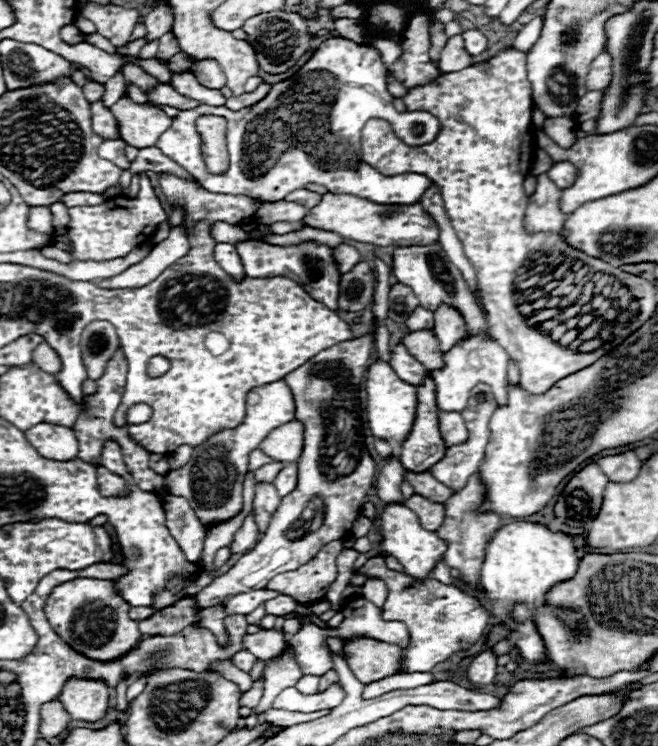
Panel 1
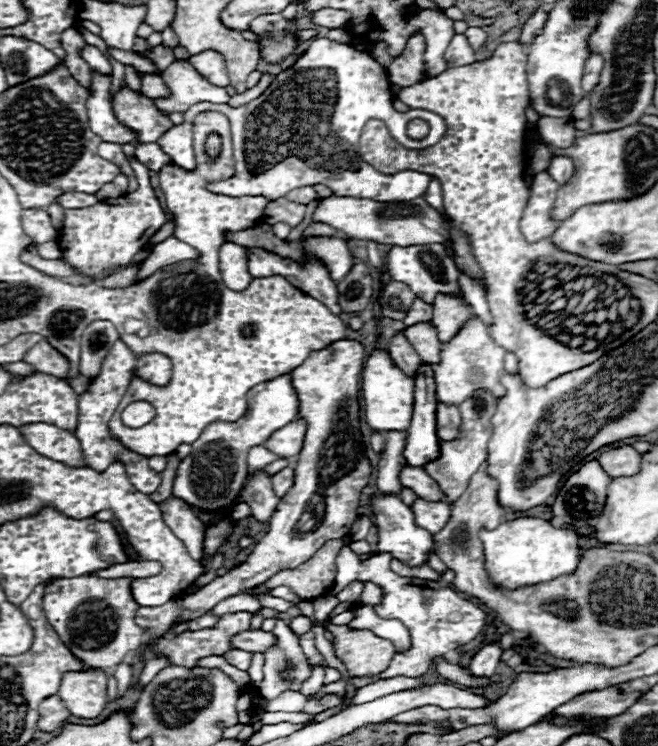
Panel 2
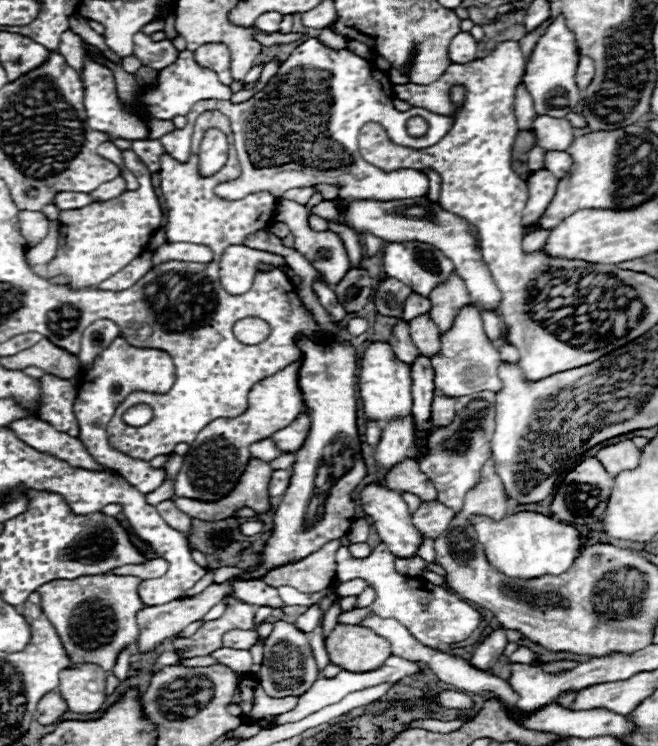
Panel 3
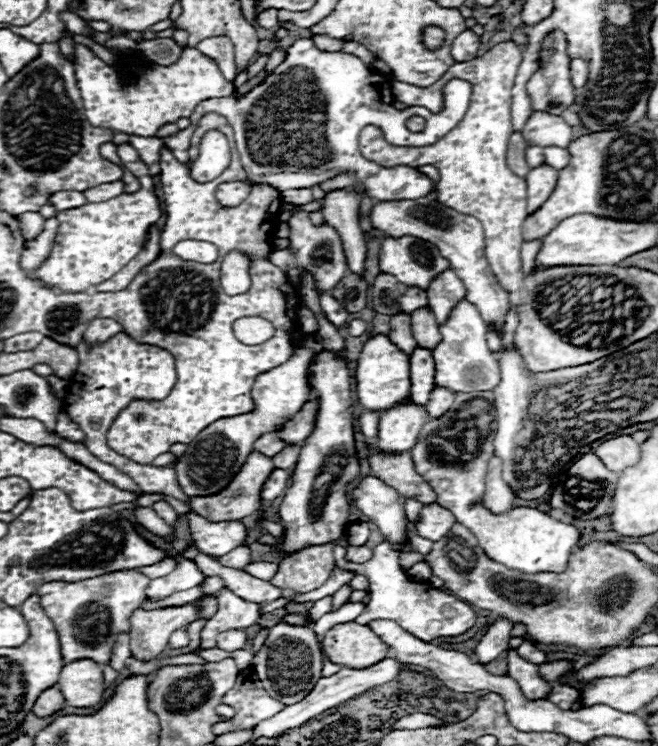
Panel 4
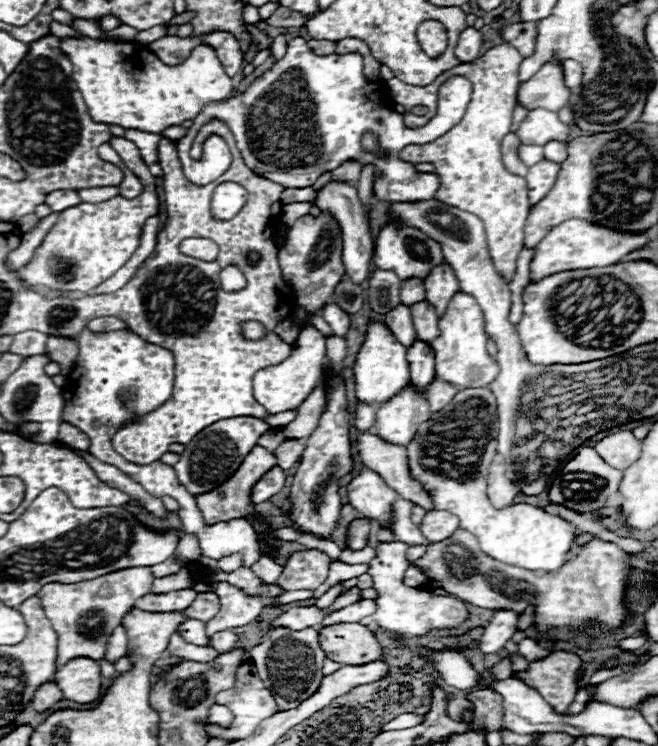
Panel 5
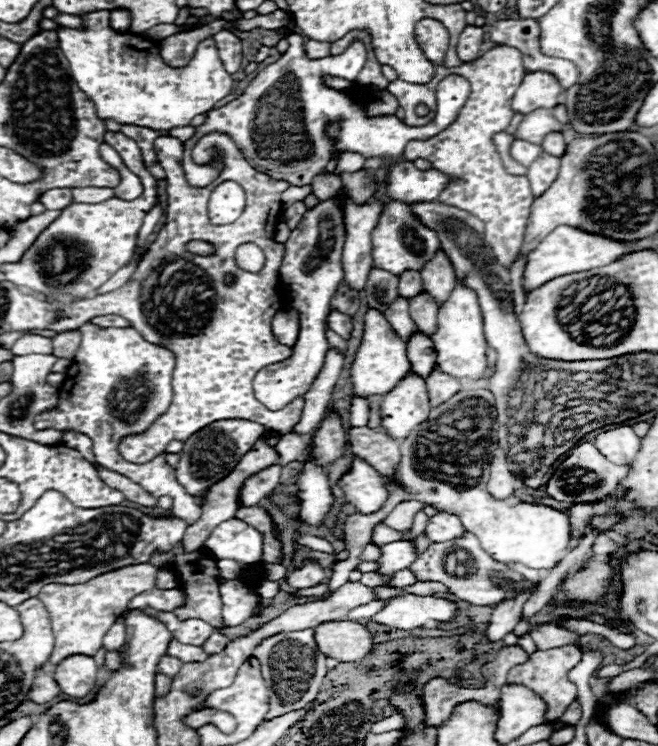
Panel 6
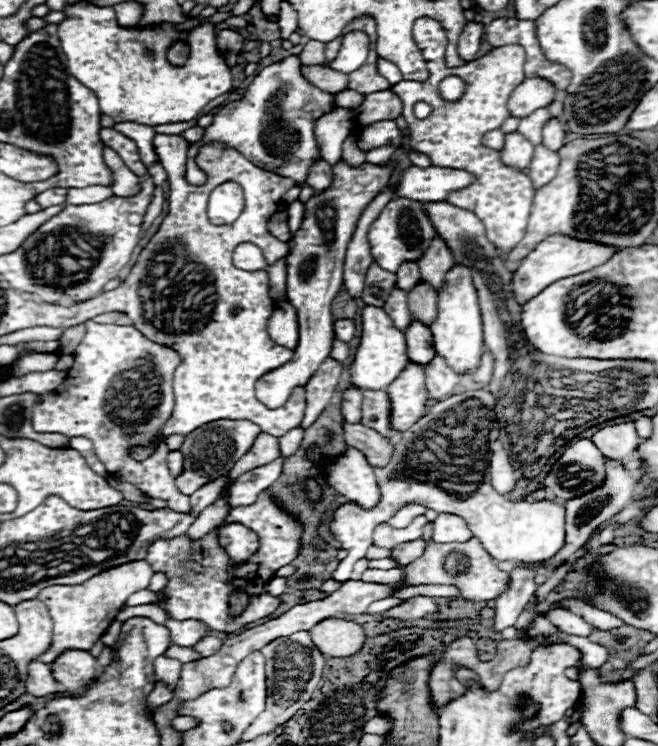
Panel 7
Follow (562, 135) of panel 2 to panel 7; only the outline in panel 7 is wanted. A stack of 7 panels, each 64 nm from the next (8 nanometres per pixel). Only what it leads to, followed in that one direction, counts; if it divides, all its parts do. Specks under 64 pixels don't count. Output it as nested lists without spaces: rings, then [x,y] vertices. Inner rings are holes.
[[[534,110],[534,114],[520,120],[518,132],[526,140],[530,140],[534,146],[538,146],[538,144],[542,144],[542,128],[550,118],[552,118],[552,114],[548,110]]]

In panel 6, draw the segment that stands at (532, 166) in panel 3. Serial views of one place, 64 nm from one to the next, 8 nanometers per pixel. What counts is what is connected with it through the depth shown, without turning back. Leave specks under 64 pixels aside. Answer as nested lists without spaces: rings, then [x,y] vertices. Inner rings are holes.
[[[514,140],[512,148],[510,148],[510,154],[514,160],[518,160],[520,164],[524,164],[526,168],[538,158],[538,154],[542,152],[542,146],[534,146],[530,142],[524,142],[524,140]]]

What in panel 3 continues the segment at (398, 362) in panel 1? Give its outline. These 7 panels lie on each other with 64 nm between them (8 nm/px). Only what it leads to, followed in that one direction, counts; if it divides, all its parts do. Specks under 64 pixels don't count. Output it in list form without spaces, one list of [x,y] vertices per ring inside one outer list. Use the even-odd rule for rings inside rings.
[[[400,320],[394,330],[392,330],[392,336],[390,336],[390,346],[396,354],[396,358],[400,358],[404,364],[412,366],[414,360],[420,356],[418,354],[418,348],[414,346],[414,342],[410,340],[410,326],[408,322]]]

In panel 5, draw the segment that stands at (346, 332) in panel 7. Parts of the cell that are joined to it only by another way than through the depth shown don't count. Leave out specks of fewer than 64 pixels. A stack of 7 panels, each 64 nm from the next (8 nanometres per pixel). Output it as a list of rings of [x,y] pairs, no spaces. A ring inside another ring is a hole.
[[[332,302],[326,304],[320,314],[330,324],[330,328],[332,328],[334,334],[344,336],[348,332],[348,328],[350,328],[350,314],[346,314],[344,310],[338,310],[338,306],[334,306]]]

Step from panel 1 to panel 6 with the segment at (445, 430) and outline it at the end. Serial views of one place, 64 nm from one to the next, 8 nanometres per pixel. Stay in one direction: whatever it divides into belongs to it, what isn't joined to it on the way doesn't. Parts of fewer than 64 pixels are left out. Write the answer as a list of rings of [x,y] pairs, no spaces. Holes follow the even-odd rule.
[[[438,368],[432,370],[432,374],[426,378],[426,386],[428,386],[428,400],[432,408],[440,406],[448,398],[452,398],[456,392],[460,392],[460,382],[440,372]]]

